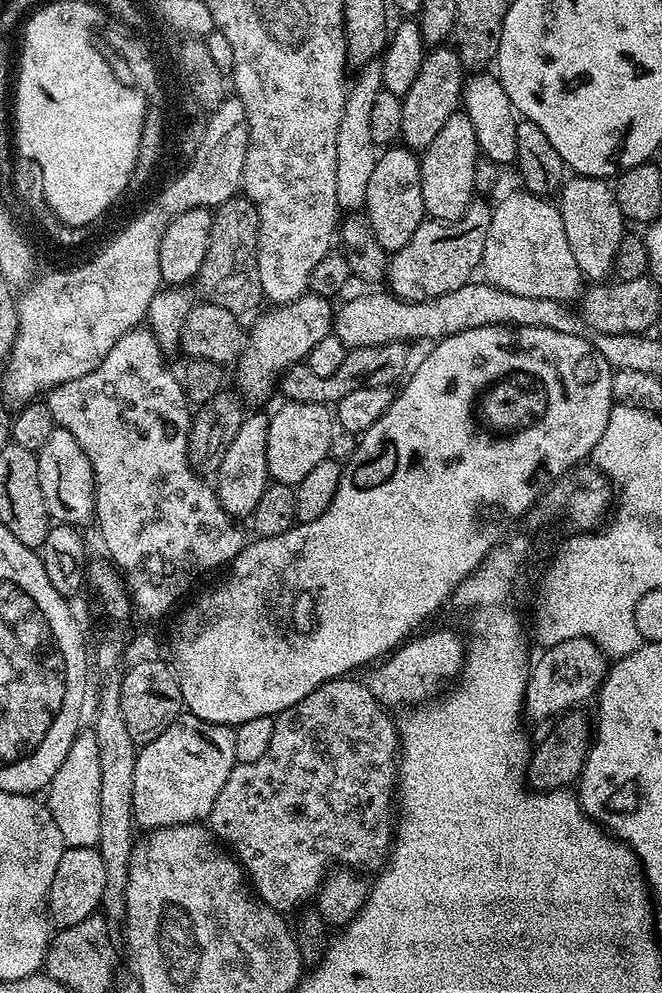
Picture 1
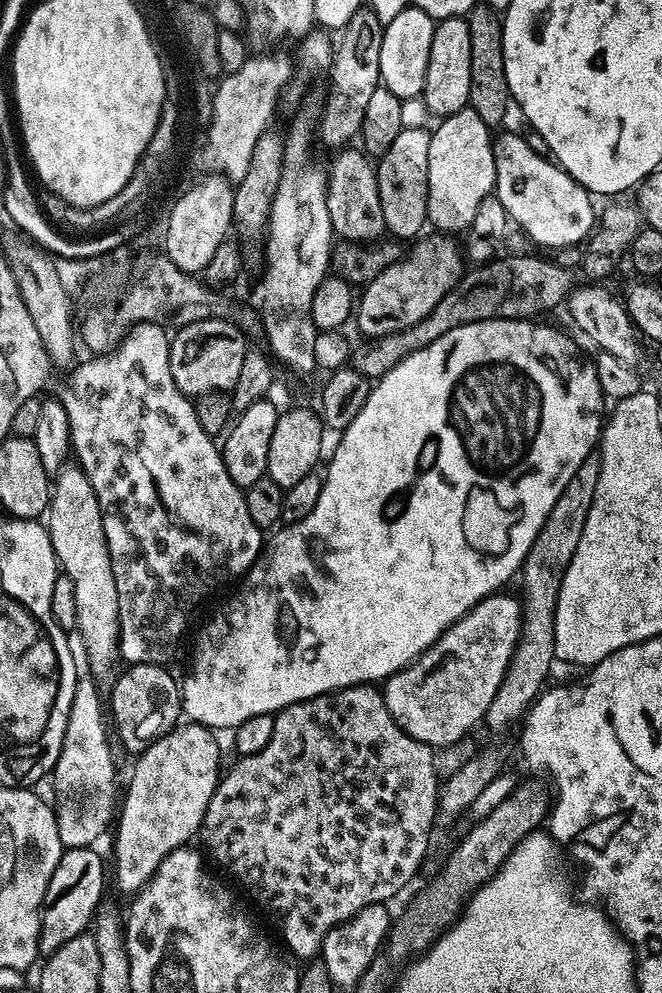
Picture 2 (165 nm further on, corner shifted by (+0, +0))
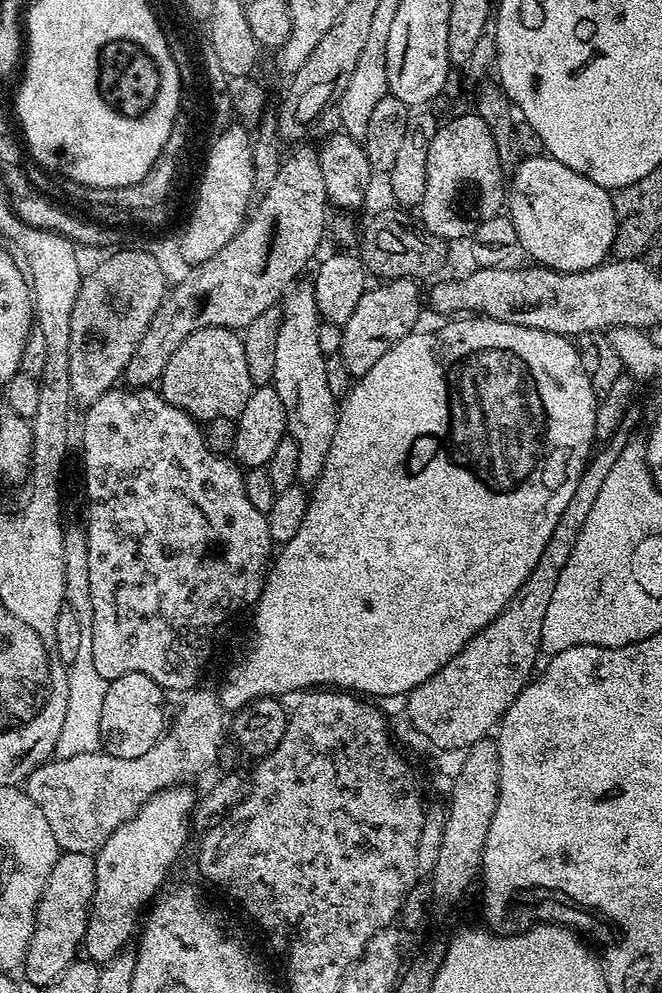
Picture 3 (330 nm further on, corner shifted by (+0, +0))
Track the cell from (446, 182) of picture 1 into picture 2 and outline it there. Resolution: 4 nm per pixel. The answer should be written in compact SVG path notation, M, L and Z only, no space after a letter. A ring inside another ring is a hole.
M472 107L463 108L454 114L443 117L437 128L431 129L430 158L428 159L428 224L437 233L463 233L474 222L478 206L482 200L493 195L496 187L496 167L494 166L494 150L492 149L493 133L486 122L478 118Z

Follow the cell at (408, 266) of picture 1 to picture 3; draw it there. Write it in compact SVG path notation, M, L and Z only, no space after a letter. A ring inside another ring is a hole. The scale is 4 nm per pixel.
M389 280L369 287L358 298L358 306L354 306L354 314L342 325L342 346L339 352L344 356L348 368L353 374L363 374L370 370L378 358L387 354L387 342L395 342L409 335L417 327L416 319L420 316L420 287L414 280Z

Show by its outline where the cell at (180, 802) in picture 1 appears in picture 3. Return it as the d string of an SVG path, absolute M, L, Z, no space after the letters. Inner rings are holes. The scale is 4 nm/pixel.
M188 786L163 788L161 792L154 793L138 809L136 815L131 816L122 826L118 826L118 830L114 830L114 834L110 834L110 838L106 838L106 842L95 853L96 889L92 895L92 906L88 909L88 925L82 945L83 955L87 959L103 966L127 945L124 943L131 938L132 931L134 936L142 913L153 903L157 893L165 887L164 879L167 878L172 863L179 858L180 851L188 840L188 820L190 824L197 804L198 796L195 796Z

